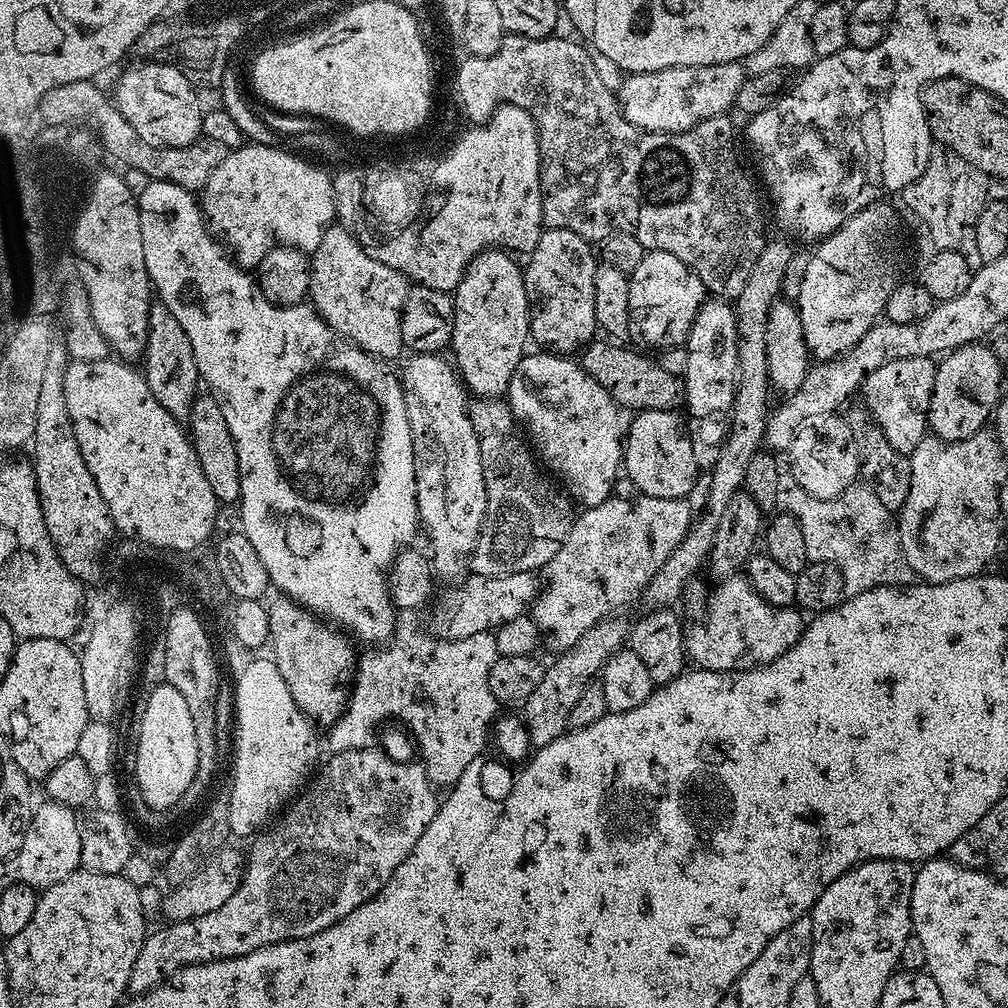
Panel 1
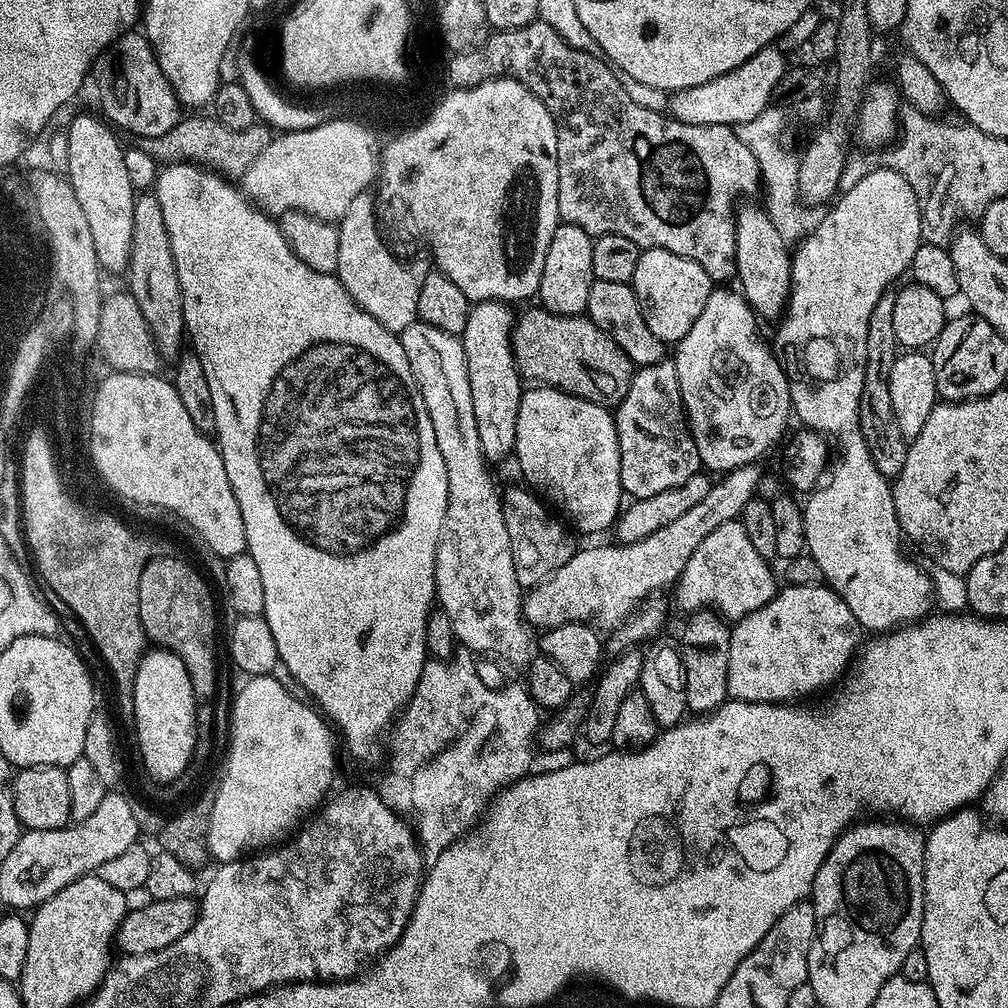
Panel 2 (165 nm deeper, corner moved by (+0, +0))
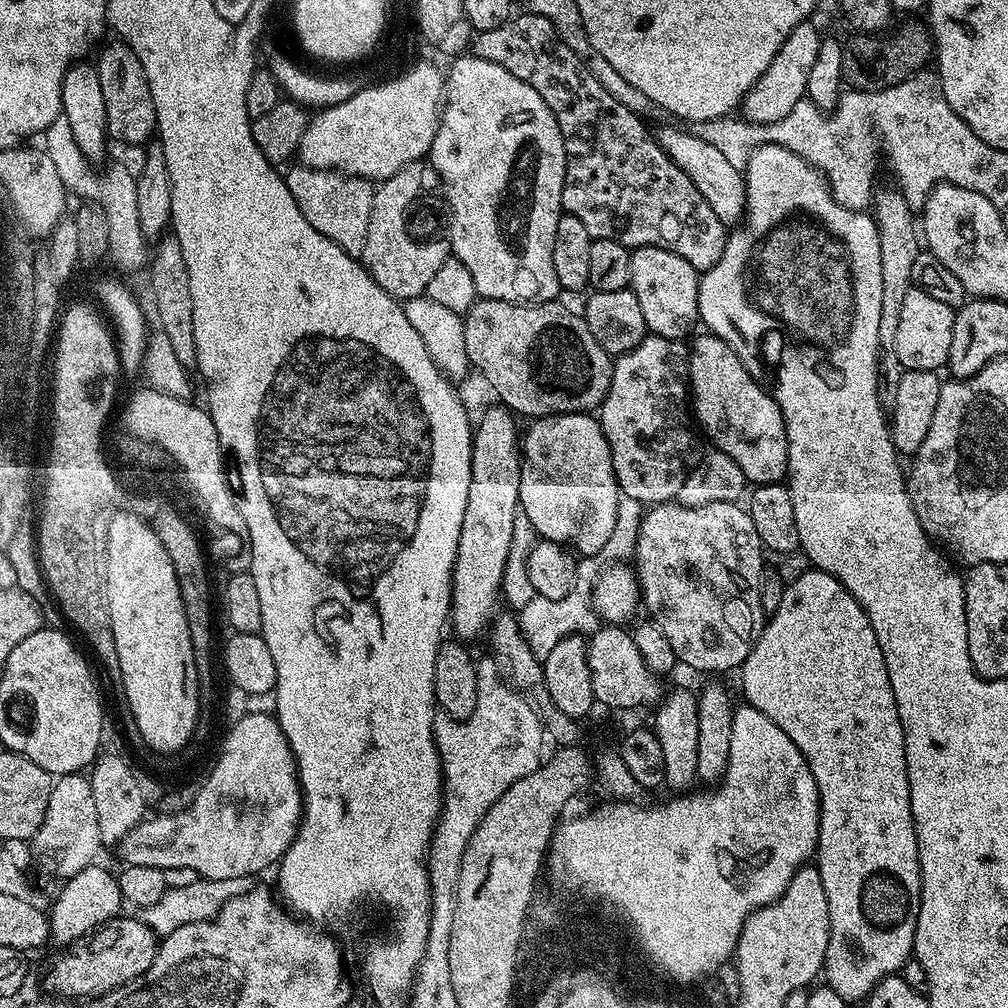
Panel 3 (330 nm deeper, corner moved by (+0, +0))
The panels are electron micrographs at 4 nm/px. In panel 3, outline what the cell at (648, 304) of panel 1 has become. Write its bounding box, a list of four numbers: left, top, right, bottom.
[630,248,700,340]

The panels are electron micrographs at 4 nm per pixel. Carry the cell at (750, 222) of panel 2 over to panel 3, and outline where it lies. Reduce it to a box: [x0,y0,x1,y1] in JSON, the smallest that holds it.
[655,128,748,226]

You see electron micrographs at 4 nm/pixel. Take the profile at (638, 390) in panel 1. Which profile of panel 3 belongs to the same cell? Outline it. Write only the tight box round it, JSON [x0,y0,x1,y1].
[463,299,613,418]

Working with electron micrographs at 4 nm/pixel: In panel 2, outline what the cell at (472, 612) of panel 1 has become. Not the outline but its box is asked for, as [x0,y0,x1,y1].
[523,463,762,630]

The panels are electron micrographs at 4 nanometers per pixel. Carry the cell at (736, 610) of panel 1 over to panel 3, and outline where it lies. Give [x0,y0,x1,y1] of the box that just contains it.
[738,570,920,1002]

